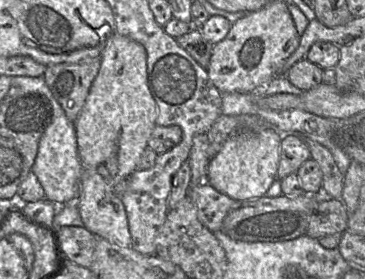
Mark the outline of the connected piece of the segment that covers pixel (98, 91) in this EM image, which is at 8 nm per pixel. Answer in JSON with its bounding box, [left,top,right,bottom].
[75,32,157,247]

